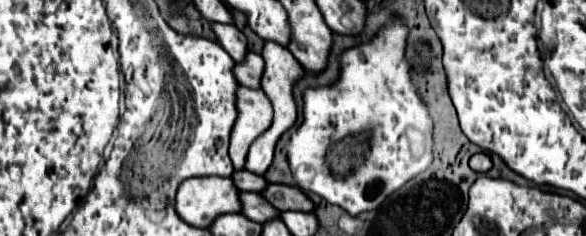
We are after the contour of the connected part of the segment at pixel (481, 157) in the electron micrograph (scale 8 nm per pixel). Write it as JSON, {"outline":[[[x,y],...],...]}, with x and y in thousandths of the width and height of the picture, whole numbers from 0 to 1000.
{"outline":[[[816,648],[816,657],[805,657],[802,665],[802,708],[812,725],[812,733],[829,733],[840,716],[840,682],[829,648]]]}

